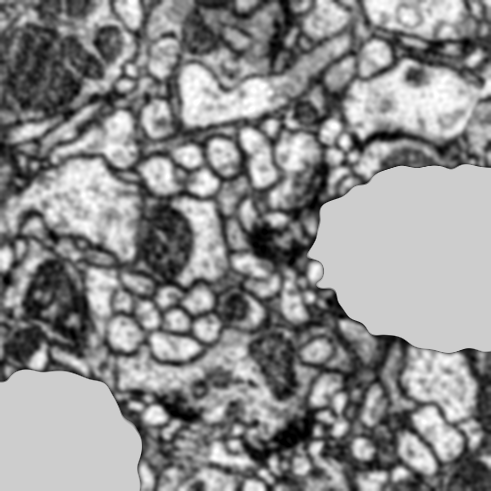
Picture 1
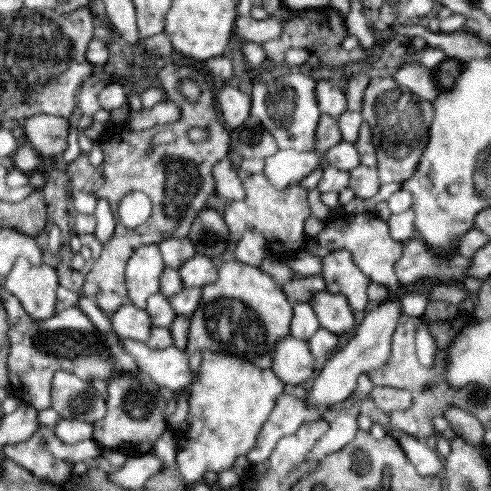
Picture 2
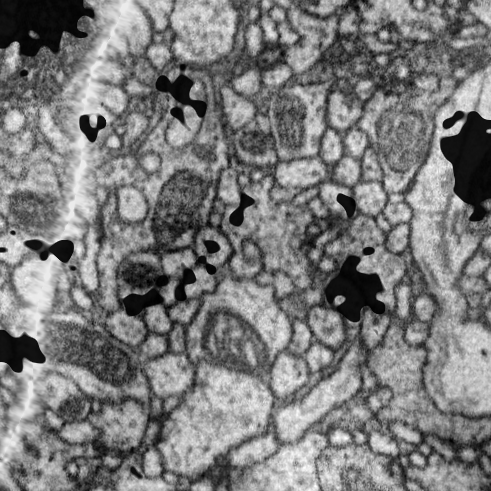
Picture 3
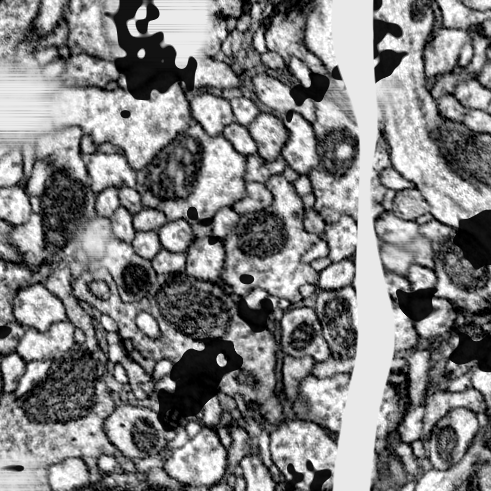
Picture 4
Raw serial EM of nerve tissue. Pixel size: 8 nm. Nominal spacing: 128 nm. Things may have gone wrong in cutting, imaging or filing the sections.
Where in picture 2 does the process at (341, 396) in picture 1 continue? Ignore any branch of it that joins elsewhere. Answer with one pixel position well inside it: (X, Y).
(150, 97)

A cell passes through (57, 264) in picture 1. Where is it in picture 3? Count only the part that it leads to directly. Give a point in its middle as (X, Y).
(123, 425)

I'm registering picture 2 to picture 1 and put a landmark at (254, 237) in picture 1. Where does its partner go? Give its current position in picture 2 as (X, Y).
(274, 243)

